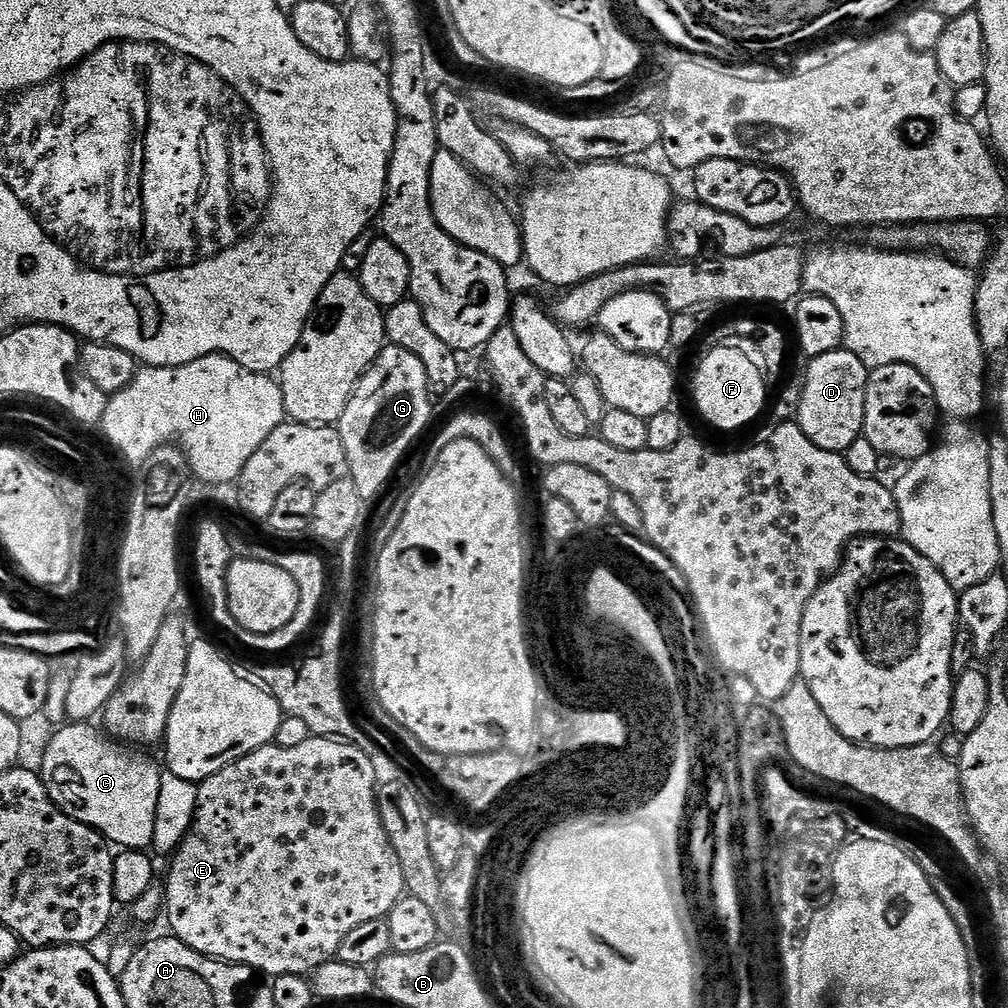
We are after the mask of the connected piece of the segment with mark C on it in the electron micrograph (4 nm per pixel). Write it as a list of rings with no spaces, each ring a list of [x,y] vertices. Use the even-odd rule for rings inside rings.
[[[68,722],[63,726],[57,727],[56,732],[48,740],[48,745],[44,748],[44,757],[40,760],[40,768],[38,767],[38,775],[43,780],[46,790],[50,794],[50,798],[61,808],[70,818],[74,818],[78,822],[82,822],[86,826],[90,826],[95,832],[101,832],[104,839],[113,845],[119,846],[124,850],[148,850],[152,848],[152,839],[154,838],[154,814],[158,814],[158,790],[162,790],[162,768],[155,764],[148,756],[143,756],[143,751],[137,750],[135,747],[129,746],[107,734],[105,734],[97,725],[92,722]]]

